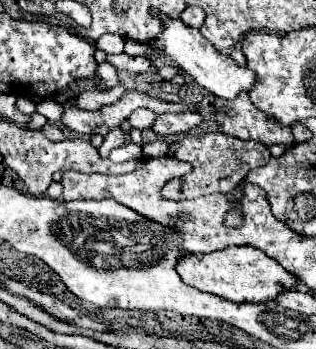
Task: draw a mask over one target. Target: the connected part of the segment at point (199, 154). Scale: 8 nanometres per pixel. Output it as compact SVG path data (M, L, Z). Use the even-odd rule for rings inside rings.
M205 134L205 136L185 136L181 142L171 144L169 150L171 156L185 160L189 164L193 164L193 170L181 178L175 178L171 182L167 182L163 186L163 196L169 200L181 200L181 198L199 198L199 196L207 196L207 194L227 194L231 188L237 186L237 182L241 182L247 172L265 166L271 158L271 154L267 154L265 144L261 142L245 142L227 134Z

